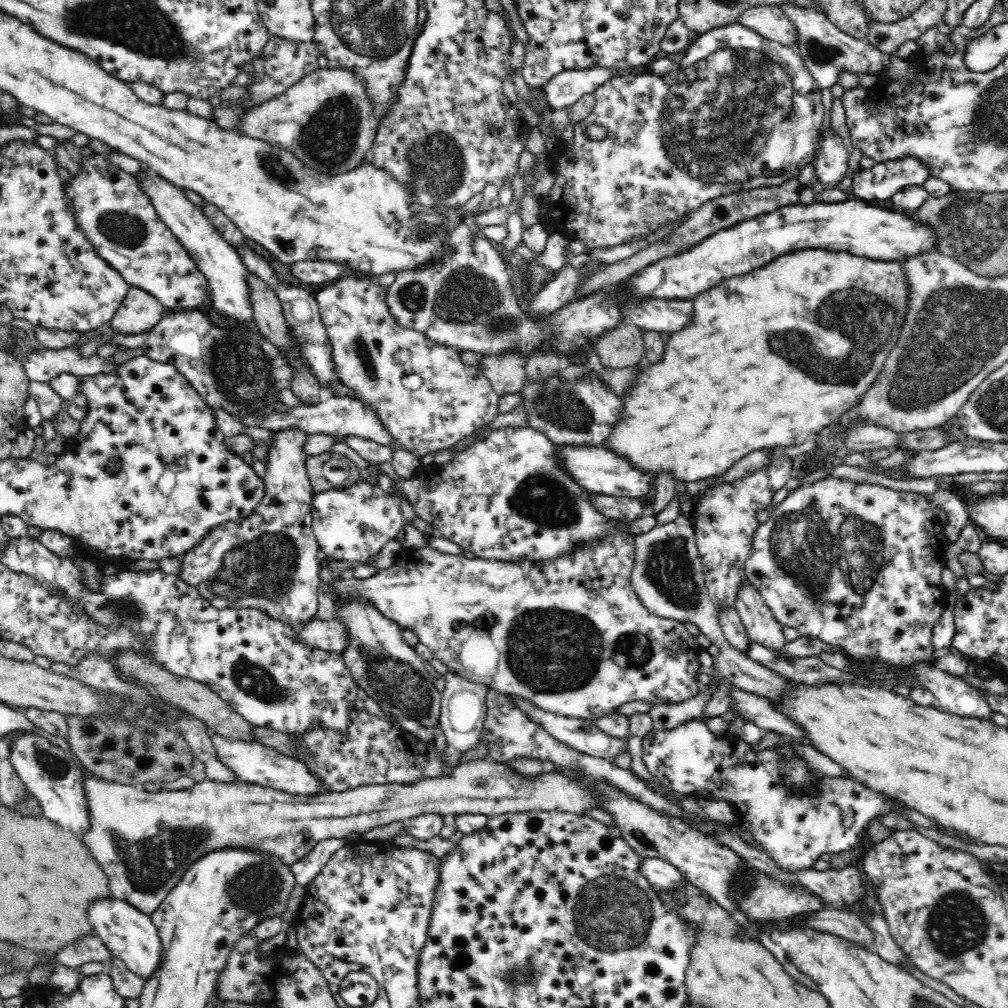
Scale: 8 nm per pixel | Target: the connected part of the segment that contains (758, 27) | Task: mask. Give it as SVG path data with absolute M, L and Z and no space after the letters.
M776 5L750 6L740 12L736 16L736 20L732 20L732 22L753 30L773 42L788 47L793 47L796 44L792 21Z

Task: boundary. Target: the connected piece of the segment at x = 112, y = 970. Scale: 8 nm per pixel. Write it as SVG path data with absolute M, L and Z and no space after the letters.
M119 957L111 958L106 967L113 989L118 996L125 999L139 999L146 984L146 977L128 968L125 960Z

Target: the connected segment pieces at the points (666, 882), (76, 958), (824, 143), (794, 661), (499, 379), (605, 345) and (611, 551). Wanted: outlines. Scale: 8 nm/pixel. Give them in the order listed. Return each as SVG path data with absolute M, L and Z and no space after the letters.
M656 856L639 857L638 866L639 872L656 892L661 889L678 889L687 882L673 864Z
M86 934L86 936L80 936L80 938L72 940L70 944L66 944L58 952L58 960L64 966L77 968L86 962L105 962L111 958L108 951L109 949L100 938L96 938L94 934Z
M826 133L817 149L815 174L820 183L829 187L840 183L848 166L848 150L842 144L842 135Z
M749 638L748 644L744 646L742 652L746 653L746 656L754 662L766 667L767 670L776 672L783 678L794 679L794 681L814 684L814 682L840 682L840 680L848 679L848 681L861 682L862 684L872 683L841 672L838 668L823 662L822 658L817 655L790 656L784 648L764 646L764 644L760 644L760 641L756 642L751 638Z
M504 355L501 357L482 357L478 367L490 381L492 391L497 397L508 394L520 394L526 384L526 361L518 355Z
M622 323L595 344L604 366L626 368L637 366L646 354L645 331L631 323Z
M619 534L618 536L614 536L612 540L602 540L600 543L594 543L591 547L584 547L582 550L579 550L577 553L573 555L564 555L551 563L508 563L506 561L493 561L486 560L483 558L474 557L470 559L462 556L454 556L449 554L444 554L441 551L437 551L436 549L430 548L428 546L424 547L406 547L403 546L402 549L399 550L397 554L397 558L392 564L391 567L387 569L380 569L376 571L376 574L372 574L368 578L358 578L356 576L350 575L341 575L340 577L334 576L334 578L330 578L328 582L322 582L326 585L326 593L330 593L332 595L332 599L334 599L334 603L336 603L337 608L340 608L342 605L346 603L360 603L360 605L370 605L374 607L380 614L384 615L384 617L397 622L400 627L411 626L414 630L416 630L417 635L419 636L419 642L424 643L428 646L434 654L434 658L442 660L442 662L446 663L446 666L450 669L450 671L458 670L460 675L472 680L478 681L482 684L487 684L495 691L502 693L504 695L518 695L523 696L524 698L528 698L537 704L542 710L547 710L548 712L553 712L554 714L559 714L562 716L567 716L568 718L583 718L590 719L591 721L596 722L598 719L610 716L618 712L619 708L623 704L628 704L628 702L632 702L633 700L653 700L653 702L660 702L660 700L665 700L665 702L682 702L686 700L686 698L690 698L692 696L696 696L699 692L698 686L696 686L695 673L700 670L701 664L698 662L698 652L702 649L696 644L694 638L690 632L684 627L681 621L672 620L670 618L660 618L652 614L639 599L635 588L633 587L631 581L631 574L633 573L633 568L635 567L636 553L635 553L635 538L632 536L626 536L625 534Z

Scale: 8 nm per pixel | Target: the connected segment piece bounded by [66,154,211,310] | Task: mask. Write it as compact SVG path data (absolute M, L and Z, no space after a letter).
M98 154L85 157L82 167L83 173L72 178L70 184L66 185L66 191L68 191L68 199L72 206L76 208L77 220L81 228L91 237L91 241L96 245L101 256L122 273L127 283L147 290L165 307L172 310L194 309L203 304L206 296L210 294L208 279L203 272L199 271L196 261L178 242L172 231L168 230L168 227L160 220L148 196L144 195L138 185L136 177L110 166L105 157Z

